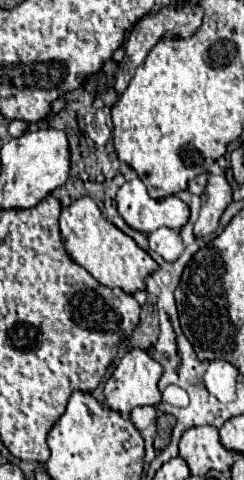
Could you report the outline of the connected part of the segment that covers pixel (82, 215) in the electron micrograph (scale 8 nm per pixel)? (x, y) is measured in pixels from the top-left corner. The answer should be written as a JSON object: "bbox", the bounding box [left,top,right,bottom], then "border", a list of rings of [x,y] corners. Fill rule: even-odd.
{"bbox":[59,196,159,294],"border":[[[89,196],[63,208],[59,222],[69,256],[107,288],[121,288],[125,294],[135,294],[137,290],[143,290],[145,280],[159,270],[159,264],[145,250],[141,250],[131,236],[123,234],[115,224],[111,224]]]}

